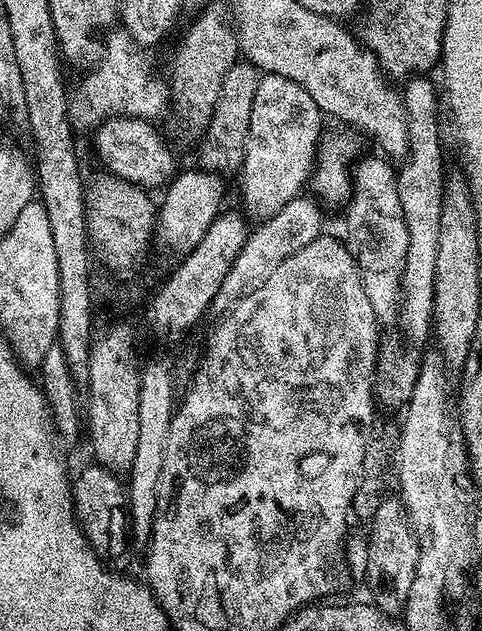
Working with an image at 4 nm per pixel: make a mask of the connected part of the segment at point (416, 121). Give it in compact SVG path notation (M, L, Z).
M416 73L403 84L402 98L406 109L408 122L408 153L399 164L396 180L398 181L398 201L402 201L402 217L406 221L406 233L410 237L410 245L406 245L406 265L400 286L400 309L398 323L404 326L404 331L420 343L424 334L433 330L432 302L434 301L434 269L438 265L438 229L442 229L442 197L444 196L444 147L440 144L440 115L442 119L442 99L438 87L428 80L424 73Z

